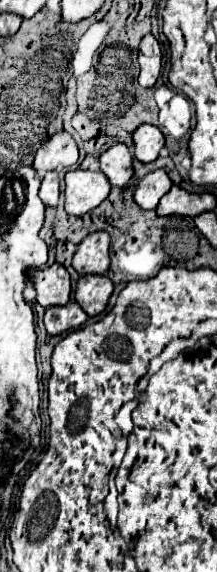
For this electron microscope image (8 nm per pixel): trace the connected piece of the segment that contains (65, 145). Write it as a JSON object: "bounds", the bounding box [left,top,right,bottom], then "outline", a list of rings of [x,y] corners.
{"bounds":[34,131,78,177],"outline":[[[58,131],[54,133],[34,157],[34,169],[38,177],[44,177],[48,171],[64,171],[78,161],[78,147],[70,133]]]}

